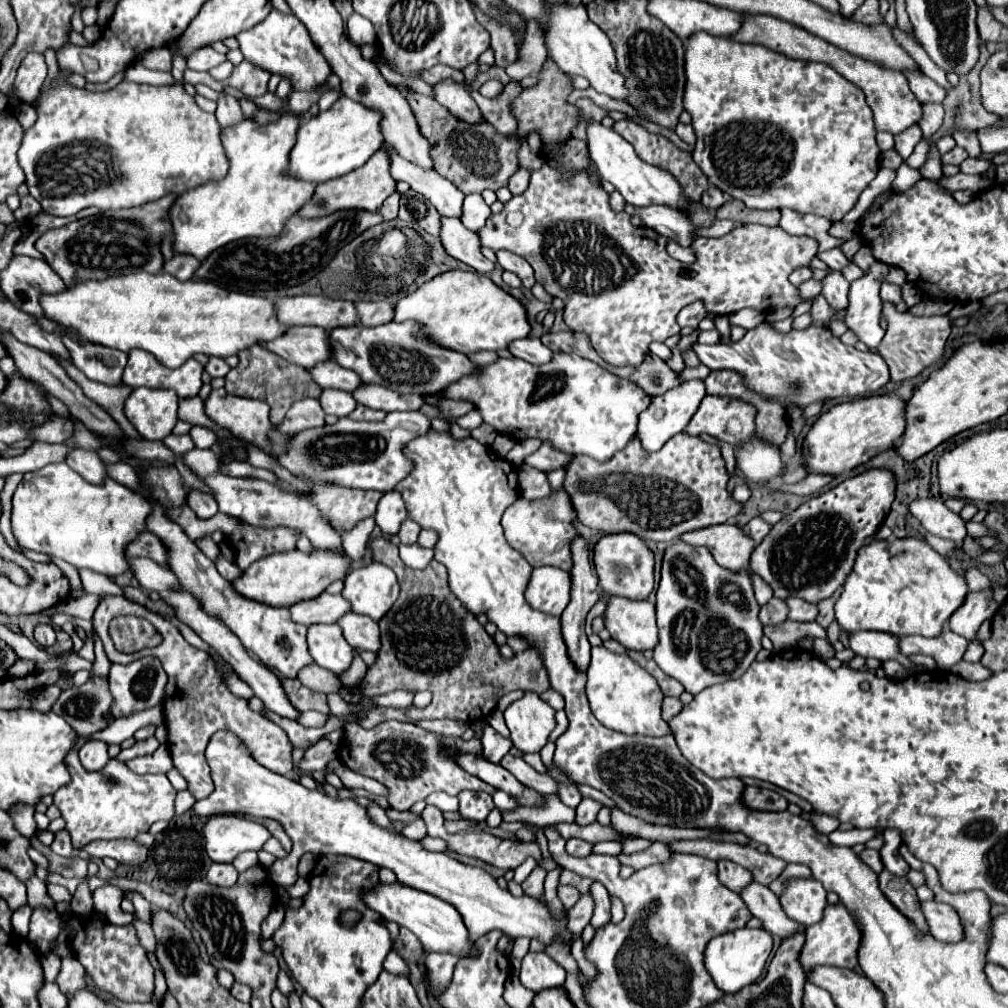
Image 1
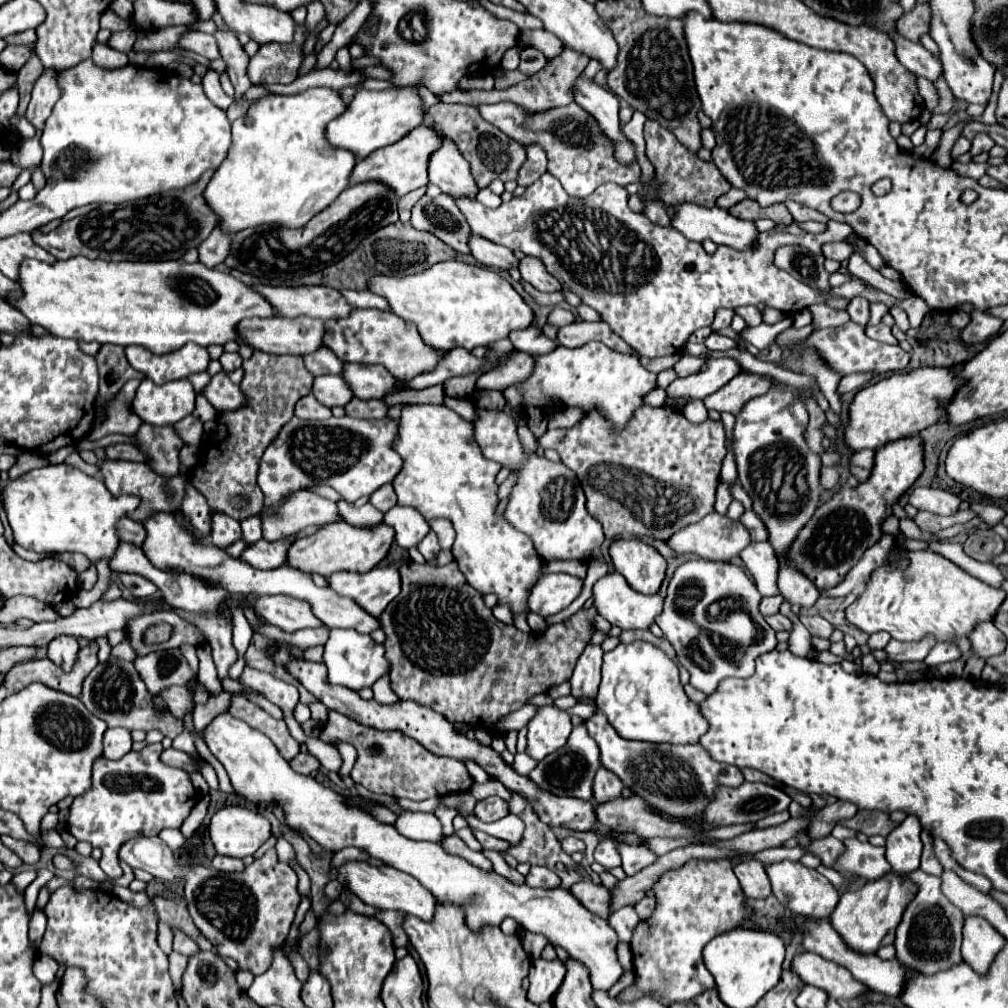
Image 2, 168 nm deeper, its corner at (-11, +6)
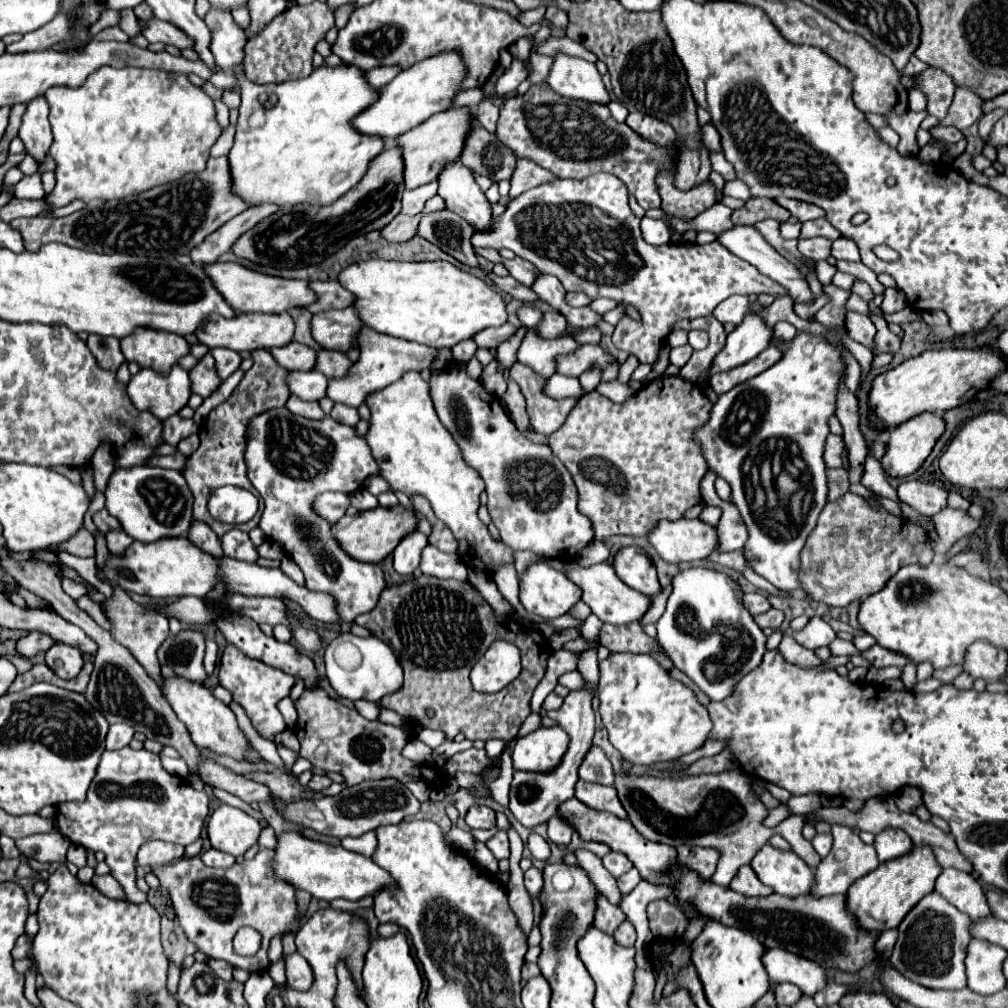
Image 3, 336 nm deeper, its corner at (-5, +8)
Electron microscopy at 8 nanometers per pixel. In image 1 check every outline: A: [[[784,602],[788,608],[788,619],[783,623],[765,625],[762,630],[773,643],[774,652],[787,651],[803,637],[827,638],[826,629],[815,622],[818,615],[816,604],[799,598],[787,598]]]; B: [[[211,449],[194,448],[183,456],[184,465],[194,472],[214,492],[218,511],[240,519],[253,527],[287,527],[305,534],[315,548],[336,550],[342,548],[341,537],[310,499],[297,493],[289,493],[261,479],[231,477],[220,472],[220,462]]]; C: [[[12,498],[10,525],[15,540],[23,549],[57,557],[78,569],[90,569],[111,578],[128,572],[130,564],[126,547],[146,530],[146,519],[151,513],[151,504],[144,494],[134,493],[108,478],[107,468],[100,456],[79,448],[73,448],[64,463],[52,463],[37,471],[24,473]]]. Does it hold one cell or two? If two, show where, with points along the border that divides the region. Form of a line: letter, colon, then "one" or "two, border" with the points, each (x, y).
A: two, border (788, 618), (798, 621), (814, 621)
B: one
C: two, border (66, 461), (88, 482), (101, 484), (107, 477)

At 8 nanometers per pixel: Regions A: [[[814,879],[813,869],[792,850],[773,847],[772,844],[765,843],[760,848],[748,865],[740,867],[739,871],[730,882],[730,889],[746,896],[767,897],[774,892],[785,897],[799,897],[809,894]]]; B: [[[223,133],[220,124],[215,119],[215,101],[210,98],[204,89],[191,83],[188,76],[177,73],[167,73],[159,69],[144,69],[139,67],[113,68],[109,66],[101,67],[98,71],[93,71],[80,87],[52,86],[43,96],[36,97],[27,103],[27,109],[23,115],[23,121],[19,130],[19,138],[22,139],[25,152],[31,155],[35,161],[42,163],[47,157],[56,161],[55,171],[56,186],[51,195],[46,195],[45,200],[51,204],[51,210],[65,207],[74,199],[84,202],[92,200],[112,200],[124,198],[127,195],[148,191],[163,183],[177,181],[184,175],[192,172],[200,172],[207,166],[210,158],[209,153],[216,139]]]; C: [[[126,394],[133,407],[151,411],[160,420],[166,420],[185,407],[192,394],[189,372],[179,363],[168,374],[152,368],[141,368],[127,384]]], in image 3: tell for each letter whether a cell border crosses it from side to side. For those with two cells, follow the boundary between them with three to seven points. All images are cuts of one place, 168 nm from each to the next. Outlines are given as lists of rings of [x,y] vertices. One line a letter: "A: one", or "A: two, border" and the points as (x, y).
A: two, border (749, 863), (756, 876), (775, 891)
B: two, border (43, 95), (48, 105), (47, 118), (52, 133), (52, 142), (48, 150), (48, 156)
C: one

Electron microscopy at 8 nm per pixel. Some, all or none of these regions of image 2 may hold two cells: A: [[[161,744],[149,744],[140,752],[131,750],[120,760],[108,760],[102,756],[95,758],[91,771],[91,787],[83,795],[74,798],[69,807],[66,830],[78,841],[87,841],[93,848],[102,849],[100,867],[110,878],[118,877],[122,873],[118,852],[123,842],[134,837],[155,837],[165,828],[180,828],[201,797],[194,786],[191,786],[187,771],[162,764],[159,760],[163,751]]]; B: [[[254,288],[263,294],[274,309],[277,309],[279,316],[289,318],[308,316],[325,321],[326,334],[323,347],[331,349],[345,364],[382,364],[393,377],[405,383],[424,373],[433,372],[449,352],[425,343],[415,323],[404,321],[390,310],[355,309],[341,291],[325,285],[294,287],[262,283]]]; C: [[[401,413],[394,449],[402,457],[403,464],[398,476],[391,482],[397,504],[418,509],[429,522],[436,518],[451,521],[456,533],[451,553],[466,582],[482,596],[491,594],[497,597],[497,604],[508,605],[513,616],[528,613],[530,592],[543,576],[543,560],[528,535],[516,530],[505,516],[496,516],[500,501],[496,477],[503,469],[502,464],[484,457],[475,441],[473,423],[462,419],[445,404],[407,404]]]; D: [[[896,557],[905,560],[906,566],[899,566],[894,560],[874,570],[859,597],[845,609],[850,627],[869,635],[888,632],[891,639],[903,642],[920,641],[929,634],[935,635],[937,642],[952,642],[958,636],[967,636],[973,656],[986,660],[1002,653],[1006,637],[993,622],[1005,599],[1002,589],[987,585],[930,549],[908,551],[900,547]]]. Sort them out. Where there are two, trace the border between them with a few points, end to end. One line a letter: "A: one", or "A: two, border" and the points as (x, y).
A: one
B: two, border (355, 310), (347, 316), (329, 319), (325, 322)
C: one
D: two, border (992, 620), (980, 620), (967, 635)

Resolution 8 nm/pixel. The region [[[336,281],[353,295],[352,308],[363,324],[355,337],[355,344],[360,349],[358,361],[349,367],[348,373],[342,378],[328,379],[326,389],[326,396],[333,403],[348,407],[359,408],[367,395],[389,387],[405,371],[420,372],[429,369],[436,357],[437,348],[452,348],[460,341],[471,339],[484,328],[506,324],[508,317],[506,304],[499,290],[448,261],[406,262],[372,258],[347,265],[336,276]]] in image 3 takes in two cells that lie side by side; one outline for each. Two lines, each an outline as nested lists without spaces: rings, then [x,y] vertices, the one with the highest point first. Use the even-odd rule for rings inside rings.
[[[372,258],[347,265],[336,276],[336,281],[353,295],[352,308],[363,326],[427,347],[452,348],[460,341],[471,339],[484,328],[506,324],[508,317],[506,304],[499,290],[448,261],[406,262]]]
[[[363,326],[356,334],[355,344],[360,349],[358,361],[349,367],[348,373],[342,378],[328,379],[326,389],[326,396],[333,403],[355,408],[359,408],[370,393],[395,383],[405,371],[420,372],[423,369],[429,369],[437,354],[437,348],[385,335],[366,326]]]

